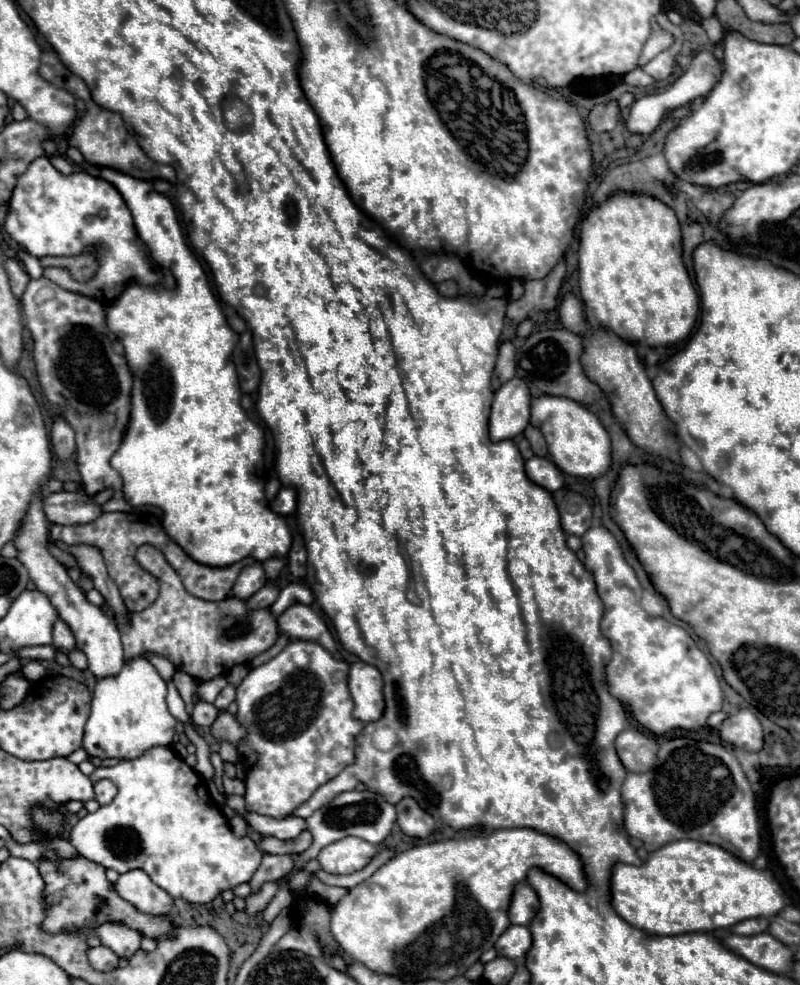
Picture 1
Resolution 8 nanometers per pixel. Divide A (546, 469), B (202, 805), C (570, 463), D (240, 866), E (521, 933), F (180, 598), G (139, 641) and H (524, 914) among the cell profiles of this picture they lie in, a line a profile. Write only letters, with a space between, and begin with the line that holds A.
A
B D
C
E
F G
H

